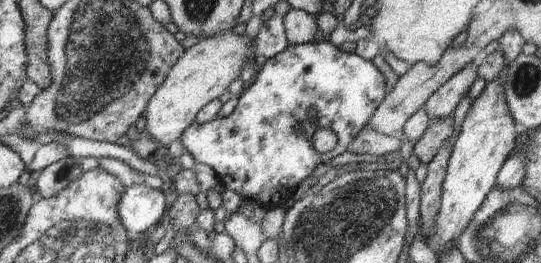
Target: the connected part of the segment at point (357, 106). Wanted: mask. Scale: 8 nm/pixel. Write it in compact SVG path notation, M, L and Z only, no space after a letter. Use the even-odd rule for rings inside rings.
M325 38L322 42L312 41L305 44L289 45L284 49L284 51L278 53L278 55L267 59L266 63L262 66L262 70L259 71L257 78L254 80L254 83L252 83L252 85L239 97L238 104L231 115L225 118L216 117L205 124L199 124L194 121L192 122L192 125L189 125L183 131L183 134L179 138L182 140L185 151L190 152L196 162L210 165L214 170L218 181L226 188L234 190L247 201L260 203L267 209L287 207L291 203L291 195L295 193L297 187L302 181L304 181L304 179L312 175L312 172L317 165L326 164L333 157L347 151L350 142L354 141L354 138L367 127L369 119L374 115L374 112L382 103L385 95L385 83L382 73L376 68L376 66L374 66L374 64L372 64L372 62L361 58L356 52L347 54L334 46L328 38ZM310 107L314 107L314 109L316 109L316 121L318 121L318 123L316 123L317 126L308 118L308 109L310 109ZM297 125L302 125L303 127L303 130L300 133L296 131ZM319 127L322 127L322 129L330 129L332 133L336 133L336 137L338 138L335 148L325 154L319 153L312 146L312 135Z

